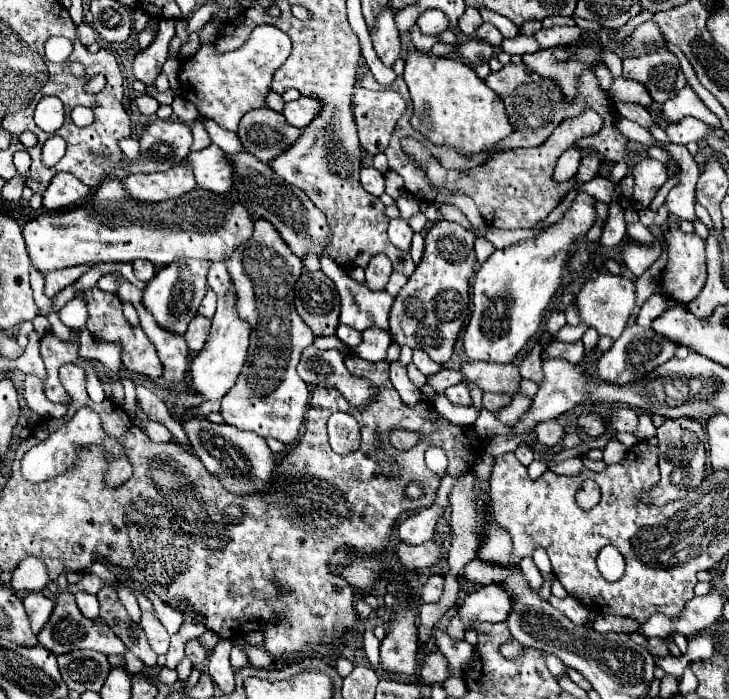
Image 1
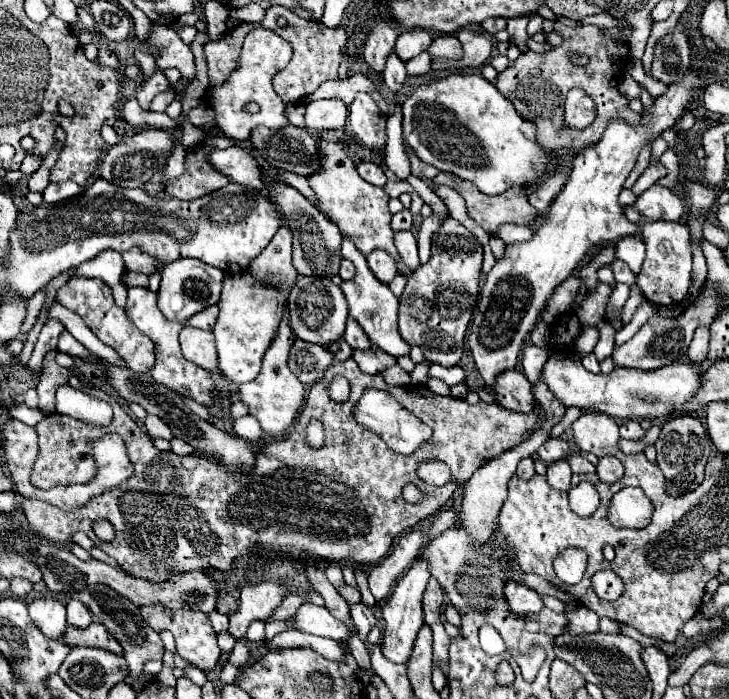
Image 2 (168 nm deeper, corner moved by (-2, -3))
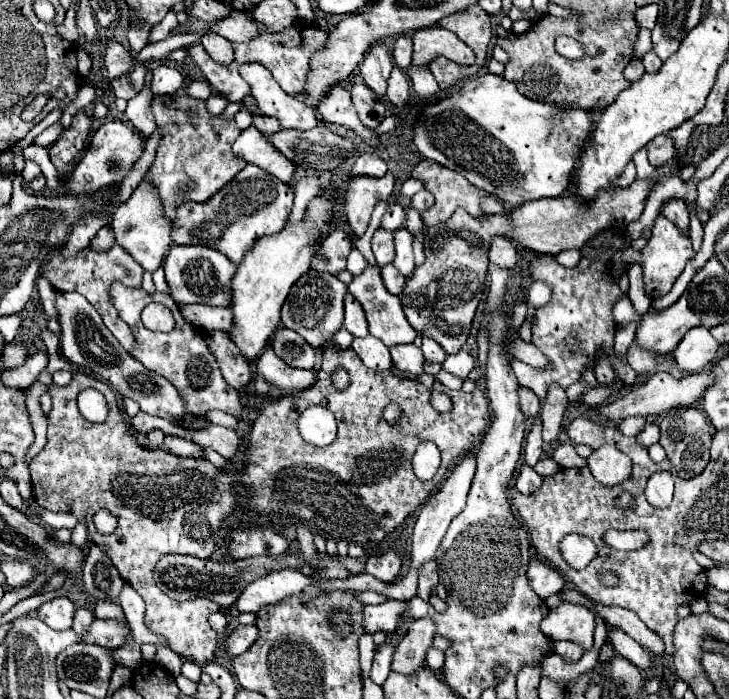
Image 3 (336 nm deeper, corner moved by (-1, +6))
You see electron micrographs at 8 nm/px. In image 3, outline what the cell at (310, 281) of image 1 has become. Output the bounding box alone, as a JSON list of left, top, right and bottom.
[282,269,348,347]

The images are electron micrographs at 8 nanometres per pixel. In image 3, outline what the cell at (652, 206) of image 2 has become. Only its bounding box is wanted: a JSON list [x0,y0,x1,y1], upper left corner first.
[662,199,688,231]

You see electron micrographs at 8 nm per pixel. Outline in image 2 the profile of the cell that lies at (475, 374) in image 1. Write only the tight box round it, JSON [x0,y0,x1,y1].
[495,370,533,412]

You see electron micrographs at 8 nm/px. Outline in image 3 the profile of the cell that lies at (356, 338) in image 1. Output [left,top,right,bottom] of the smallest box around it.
[344,295,368,337]

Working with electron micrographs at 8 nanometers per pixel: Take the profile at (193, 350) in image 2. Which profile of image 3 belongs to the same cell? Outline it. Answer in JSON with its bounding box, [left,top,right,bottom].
[206,331,252,389]

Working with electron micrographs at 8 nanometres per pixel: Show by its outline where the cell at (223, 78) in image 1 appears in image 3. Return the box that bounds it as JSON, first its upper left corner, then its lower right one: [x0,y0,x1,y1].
[240,63,318,131]

